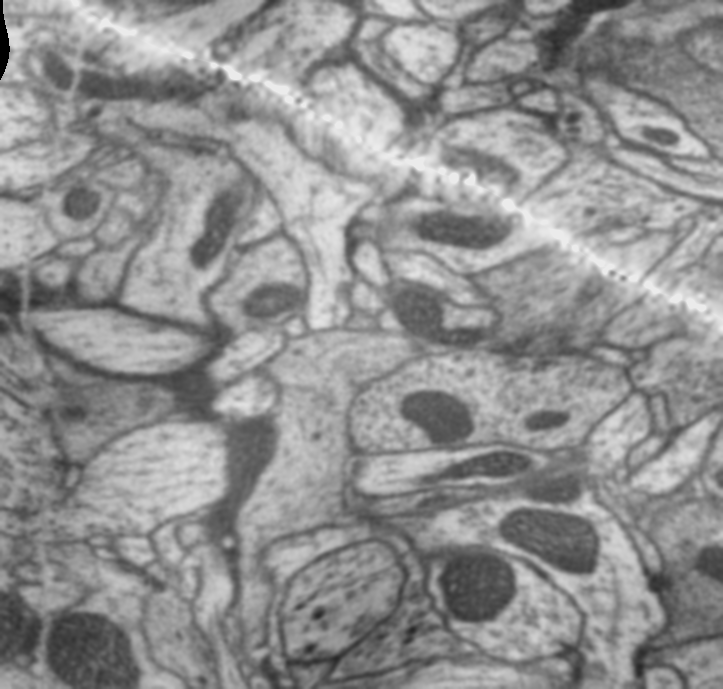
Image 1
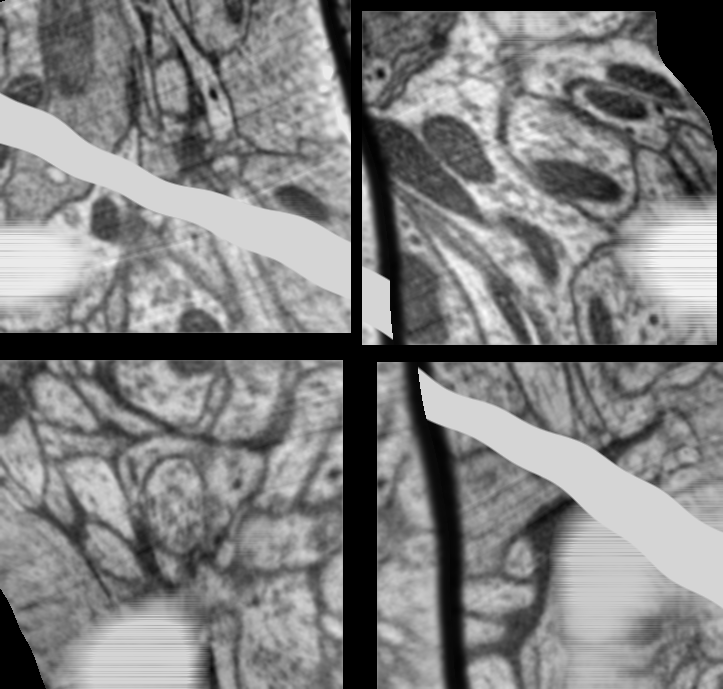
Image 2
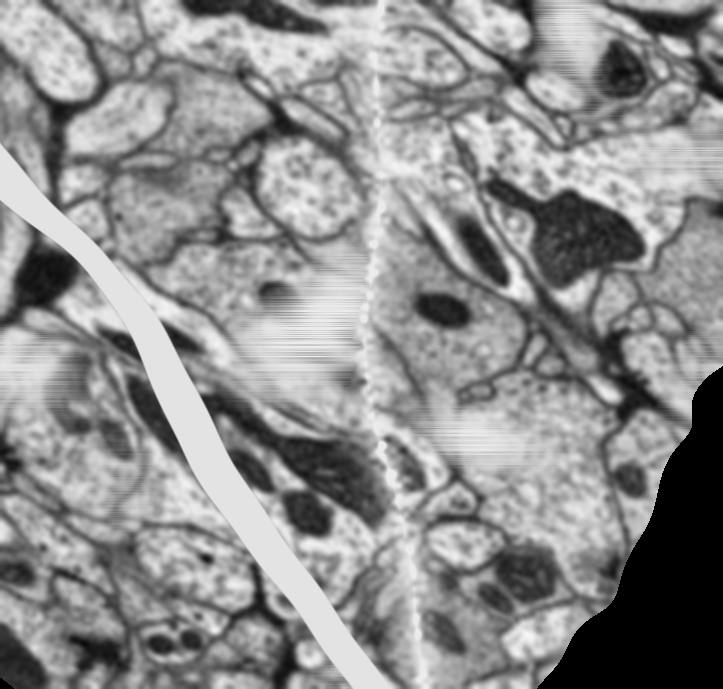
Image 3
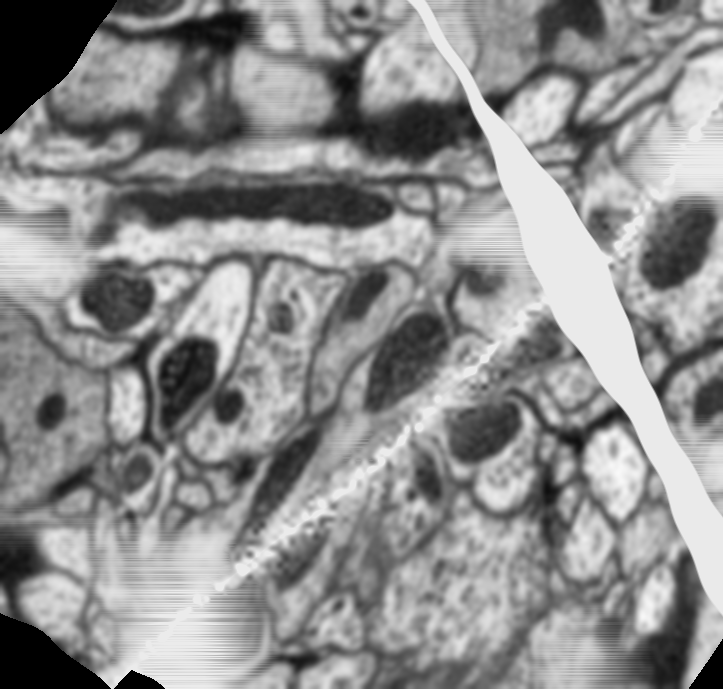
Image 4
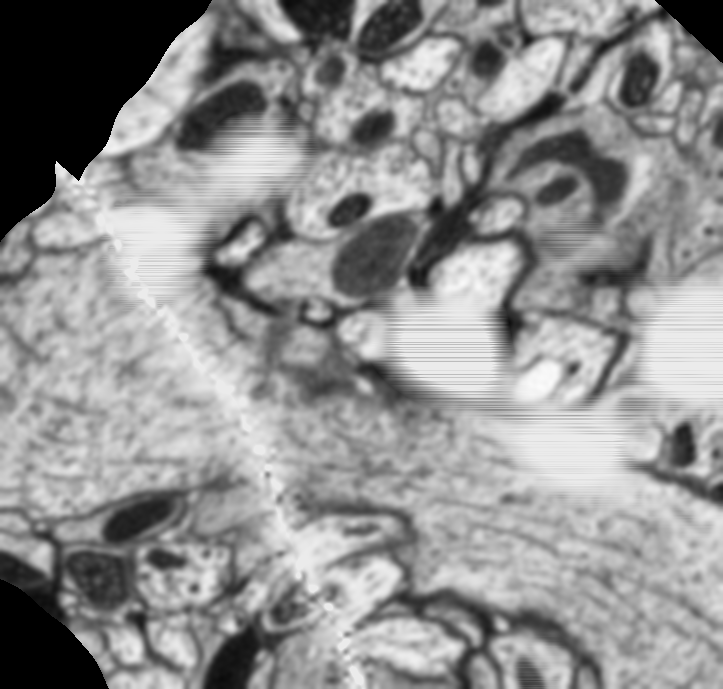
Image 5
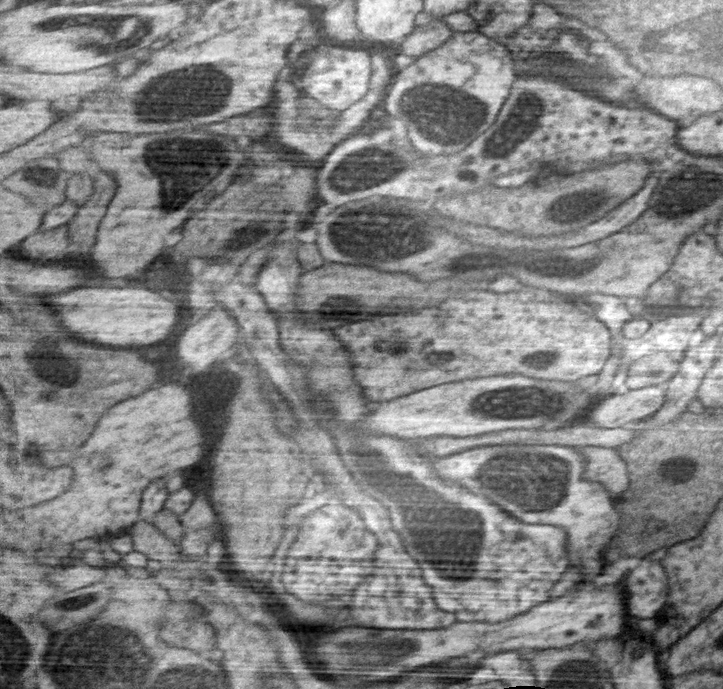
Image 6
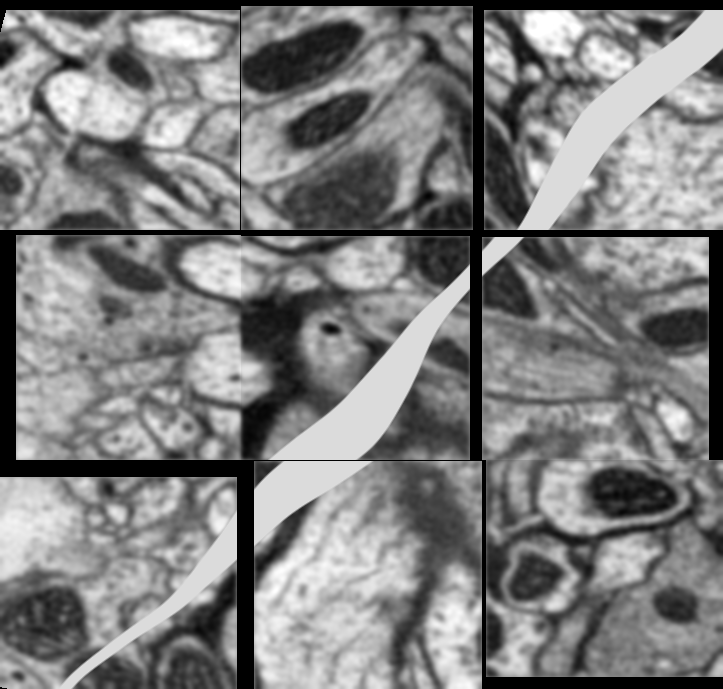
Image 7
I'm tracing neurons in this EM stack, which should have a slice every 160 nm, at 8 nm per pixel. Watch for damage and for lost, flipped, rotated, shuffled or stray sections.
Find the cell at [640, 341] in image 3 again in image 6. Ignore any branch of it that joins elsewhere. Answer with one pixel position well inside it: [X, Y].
[721, 133]

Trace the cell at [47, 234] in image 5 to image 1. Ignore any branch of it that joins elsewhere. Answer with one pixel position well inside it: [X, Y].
[501, 60]

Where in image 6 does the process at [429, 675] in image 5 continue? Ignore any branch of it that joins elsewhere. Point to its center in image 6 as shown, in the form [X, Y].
[623, 410]

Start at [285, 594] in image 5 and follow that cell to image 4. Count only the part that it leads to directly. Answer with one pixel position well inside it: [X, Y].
[187, 366]

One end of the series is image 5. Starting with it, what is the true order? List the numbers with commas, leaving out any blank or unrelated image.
5, 7, 4, 6, 1, 2, 3

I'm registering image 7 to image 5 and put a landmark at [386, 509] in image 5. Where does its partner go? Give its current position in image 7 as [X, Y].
[515, 447]

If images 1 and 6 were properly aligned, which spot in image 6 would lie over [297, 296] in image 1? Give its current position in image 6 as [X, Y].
[238, 252]

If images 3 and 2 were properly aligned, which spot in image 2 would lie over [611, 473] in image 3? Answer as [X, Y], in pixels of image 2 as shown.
[243, 27]

